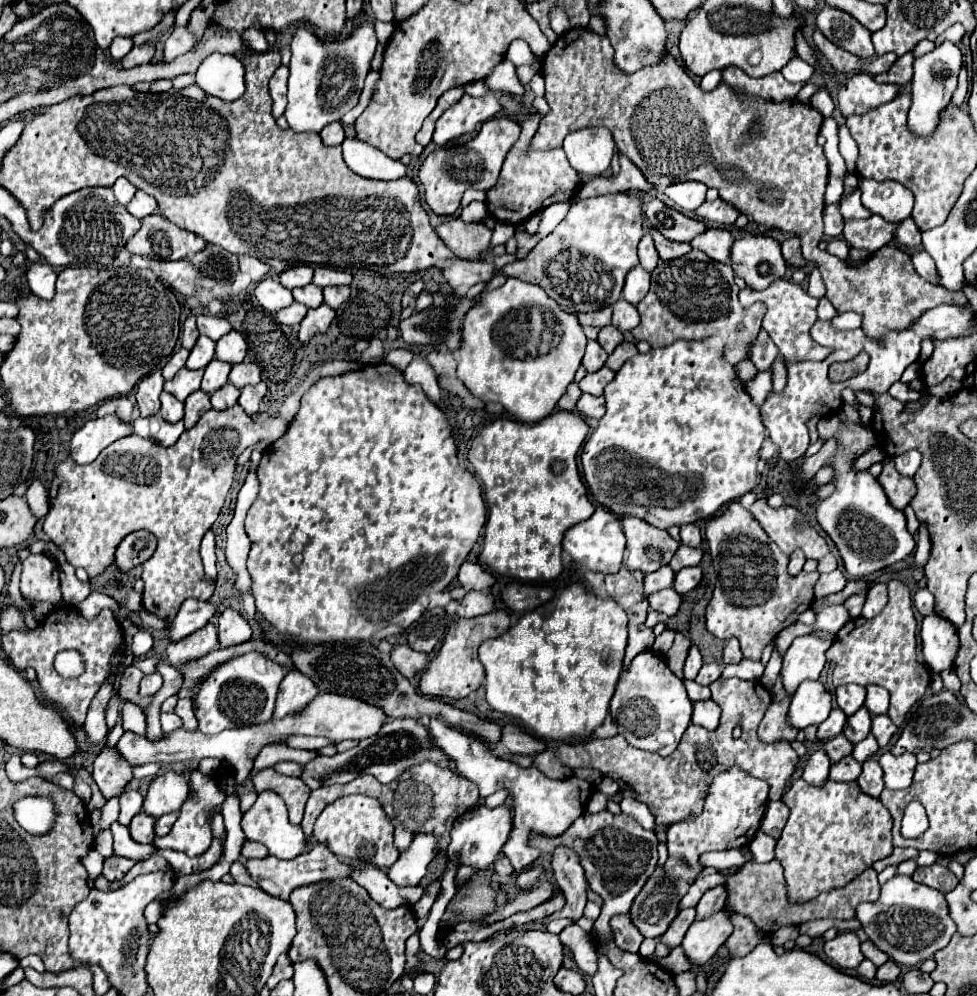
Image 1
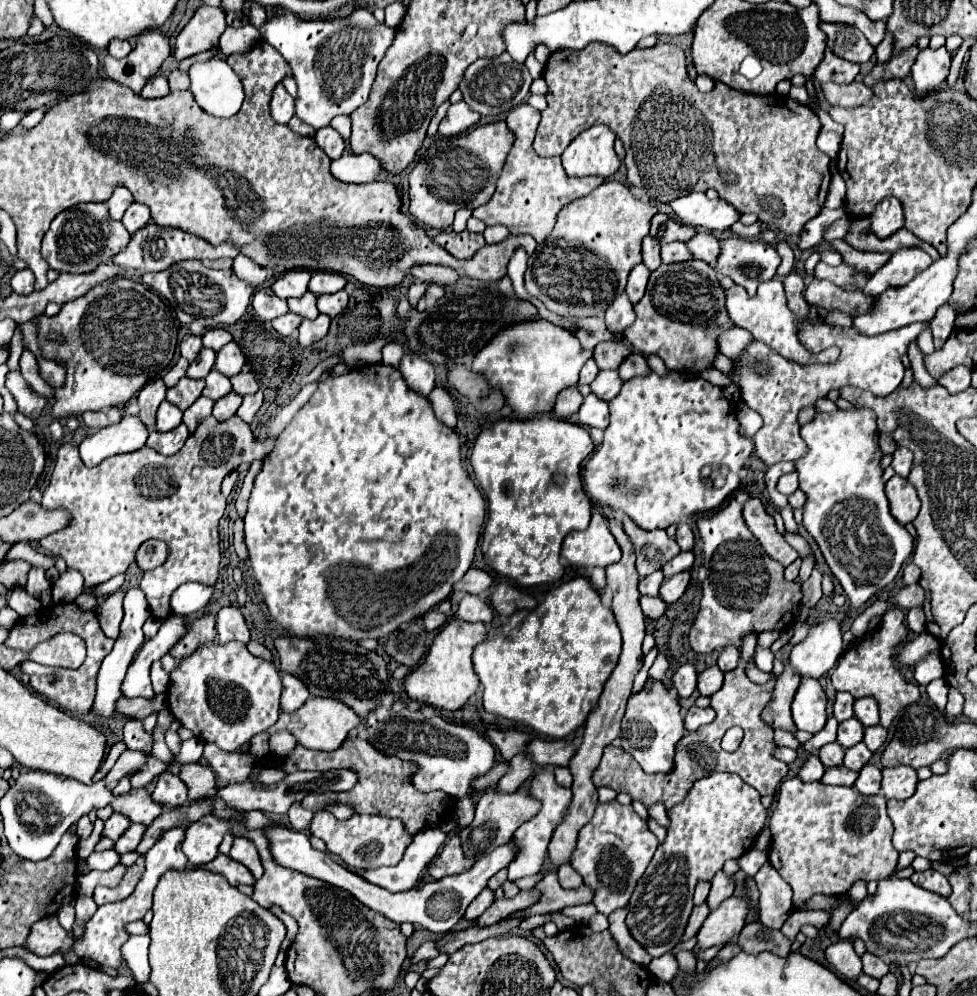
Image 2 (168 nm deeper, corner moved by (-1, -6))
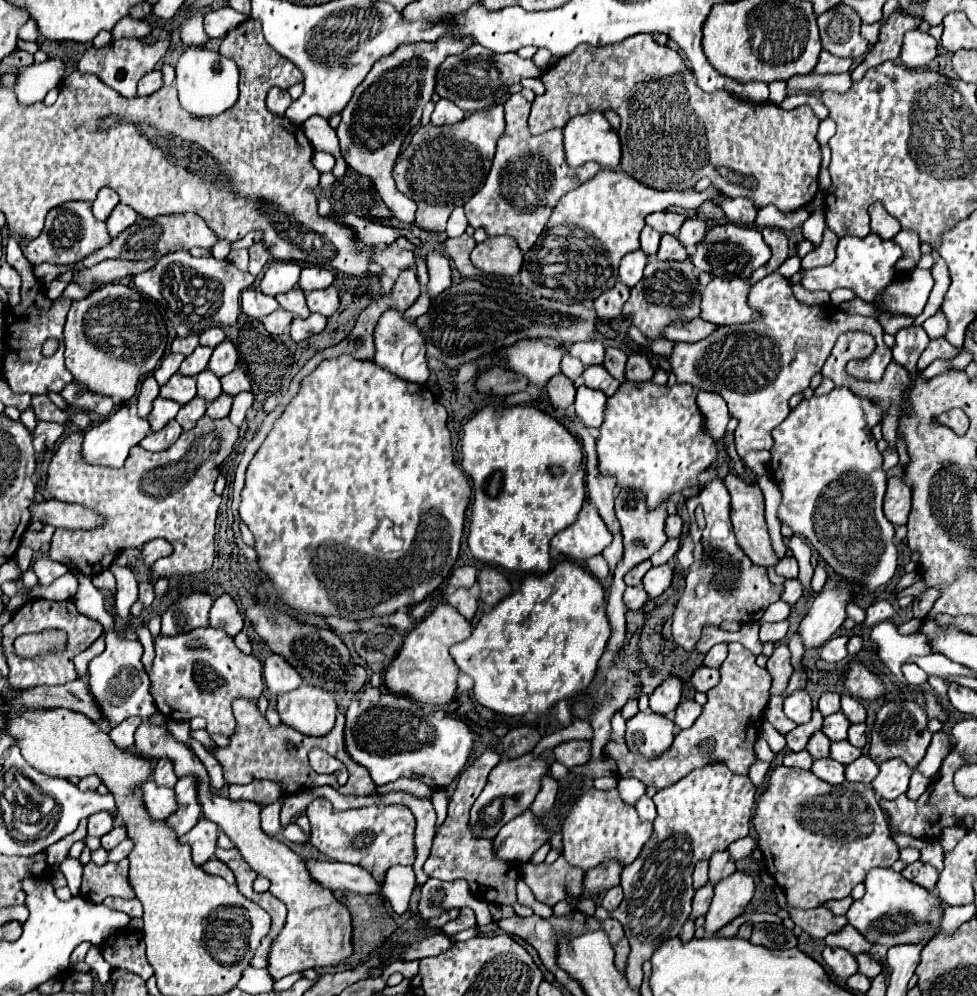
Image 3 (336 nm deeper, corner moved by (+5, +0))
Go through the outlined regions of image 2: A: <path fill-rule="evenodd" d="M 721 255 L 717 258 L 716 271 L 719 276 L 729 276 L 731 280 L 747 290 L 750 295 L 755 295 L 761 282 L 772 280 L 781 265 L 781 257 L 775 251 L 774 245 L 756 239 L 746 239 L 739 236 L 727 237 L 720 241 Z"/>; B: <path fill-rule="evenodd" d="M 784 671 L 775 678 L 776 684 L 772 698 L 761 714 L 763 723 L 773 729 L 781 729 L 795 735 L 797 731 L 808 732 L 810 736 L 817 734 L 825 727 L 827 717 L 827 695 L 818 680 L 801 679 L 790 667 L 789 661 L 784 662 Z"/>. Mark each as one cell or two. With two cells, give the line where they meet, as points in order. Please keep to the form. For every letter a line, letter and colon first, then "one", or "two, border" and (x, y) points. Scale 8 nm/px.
A: one
B: two, border (802, 679), (791, 702), (791, 717), (798, 730)

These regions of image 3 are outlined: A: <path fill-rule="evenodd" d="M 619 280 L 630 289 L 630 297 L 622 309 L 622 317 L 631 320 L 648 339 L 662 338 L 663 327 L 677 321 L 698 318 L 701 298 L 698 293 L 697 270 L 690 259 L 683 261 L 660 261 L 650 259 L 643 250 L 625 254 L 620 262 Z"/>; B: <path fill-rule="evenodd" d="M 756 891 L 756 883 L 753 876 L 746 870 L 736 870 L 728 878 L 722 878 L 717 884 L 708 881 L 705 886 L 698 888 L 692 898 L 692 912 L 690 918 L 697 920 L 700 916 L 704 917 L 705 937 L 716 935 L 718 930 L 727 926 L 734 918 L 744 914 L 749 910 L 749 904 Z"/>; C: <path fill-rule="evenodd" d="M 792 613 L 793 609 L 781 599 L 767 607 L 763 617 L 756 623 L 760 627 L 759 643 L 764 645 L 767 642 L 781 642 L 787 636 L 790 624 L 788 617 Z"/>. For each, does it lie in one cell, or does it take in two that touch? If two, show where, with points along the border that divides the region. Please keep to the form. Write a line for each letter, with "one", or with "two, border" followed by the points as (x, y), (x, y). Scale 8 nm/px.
A: two, border (650, 259), (643, 268), (643, 275), (630, 289)
B: two, border (714, 885), (709, 907), (703, 914)
C: two, border (787, 619), (764, 623), (760, 627)

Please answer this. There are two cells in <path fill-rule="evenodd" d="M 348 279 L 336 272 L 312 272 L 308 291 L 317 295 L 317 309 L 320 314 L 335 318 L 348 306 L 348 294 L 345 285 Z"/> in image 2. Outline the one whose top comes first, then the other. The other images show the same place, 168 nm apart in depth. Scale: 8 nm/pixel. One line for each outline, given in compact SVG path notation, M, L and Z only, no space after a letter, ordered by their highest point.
M318 271L312 272L308 291L321 296L322 294L334 294L338 290L344 290L348 279L336 272Z
M338 290L334 294L322 294L317 298L317 309L320 314L335 318L345 311L348 306L348 294L344 290Z

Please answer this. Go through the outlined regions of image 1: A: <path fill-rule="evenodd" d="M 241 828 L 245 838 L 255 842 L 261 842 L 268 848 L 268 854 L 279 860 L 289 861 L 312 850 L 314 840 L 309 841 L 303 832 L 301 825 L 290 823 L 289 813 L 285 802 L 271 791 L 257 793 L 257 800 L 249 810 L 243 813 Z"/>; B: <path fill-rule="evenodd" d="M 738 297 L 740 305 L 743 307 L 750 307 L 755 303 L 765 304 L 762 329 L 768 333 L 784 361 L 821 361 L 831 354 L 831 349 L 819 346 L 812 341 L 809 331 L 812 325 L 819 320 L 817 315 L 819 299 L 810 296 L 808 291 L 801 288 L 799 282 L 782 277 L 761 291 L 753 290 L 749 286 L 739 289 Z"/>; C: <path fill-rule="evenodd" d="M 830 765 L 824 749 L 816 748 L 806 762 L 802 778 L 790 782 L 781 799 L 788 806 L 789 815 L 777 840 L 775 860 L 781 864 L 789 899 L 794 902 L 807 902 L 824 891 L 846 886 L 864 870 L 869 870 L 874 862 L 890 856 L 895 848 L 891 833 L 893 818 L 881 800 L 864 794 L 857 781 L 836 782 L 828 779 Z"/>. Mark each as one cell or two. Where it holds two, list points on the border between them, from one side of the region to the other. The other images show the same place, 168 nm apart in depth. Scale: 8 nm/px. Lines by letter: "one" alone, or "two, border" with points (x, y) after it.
A: one
B: one
C: two, border (802, 778), (812, 785), (819, 785), (827, 779)

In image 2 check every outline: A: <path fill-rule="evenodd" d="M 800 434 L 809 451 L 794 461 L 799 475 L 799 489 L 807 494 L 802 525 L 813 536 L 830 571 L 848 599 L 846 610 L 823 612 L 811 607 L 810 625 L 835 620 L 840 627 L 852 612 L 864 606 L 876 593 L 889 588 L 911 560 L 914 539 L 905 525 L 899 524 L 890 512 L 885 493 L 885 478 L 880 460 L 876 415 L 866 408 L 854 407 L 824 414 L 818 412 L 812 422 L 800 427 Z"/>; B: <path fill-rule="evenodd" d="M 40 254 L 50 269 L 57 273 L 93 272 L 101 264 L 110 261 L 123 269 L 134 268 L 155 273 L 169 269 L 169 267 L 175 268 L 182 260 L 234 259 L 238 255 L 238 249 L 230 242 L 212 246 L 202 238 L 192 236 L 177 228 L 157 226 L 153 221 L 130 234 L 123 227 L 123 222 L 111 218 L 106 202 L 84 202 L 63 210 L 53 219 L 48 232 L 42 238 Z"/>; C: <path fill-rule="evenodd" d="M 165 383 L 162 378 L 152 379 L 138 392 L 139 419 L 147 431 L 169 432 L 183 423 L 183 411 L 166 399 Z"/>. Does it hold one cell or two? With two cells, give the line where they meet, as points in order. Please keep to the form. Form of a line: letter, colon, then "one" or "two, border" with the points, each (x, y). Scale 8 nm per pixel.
A: one
B: two, border (132, 234), (128, 243), (112, 260)
C: two, border (166, 399), (156, 409), (156, 428)

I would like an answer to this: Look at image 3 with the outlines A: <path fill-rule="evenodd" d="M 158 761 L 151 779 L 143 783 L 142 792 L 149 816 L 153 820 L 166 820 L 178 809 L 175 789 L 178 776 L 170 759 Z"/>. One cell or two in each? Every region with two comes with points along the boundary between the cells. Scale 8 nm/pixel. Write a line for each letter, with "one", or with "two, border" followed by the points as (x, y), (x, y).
A: two, border (151, 779), (159, 786), (174, 788)

